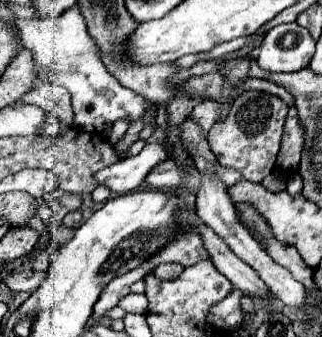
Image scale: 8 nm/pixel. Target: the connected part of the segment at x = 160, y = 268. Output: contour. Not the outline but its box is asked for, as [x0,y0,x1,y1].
[149,263,183,281]

